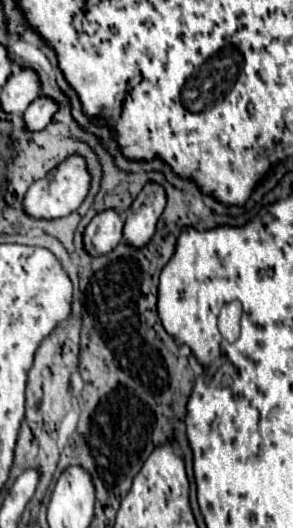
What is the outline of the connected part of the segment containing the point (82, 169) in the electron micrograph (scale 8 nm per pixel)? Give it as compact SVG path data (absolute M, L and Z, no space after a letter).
M69 155L67 159L63 159L63 163L59 163L59 167L55 167L55 171L49 171L43 179L35 181L23 201L25 213L29 213L35 219L57 219L57 217L65 217L73 211L79 209L79 205L83 203L83 199L89 193L89 185L91 185L91 171L87 167L85 157L81 155Z

